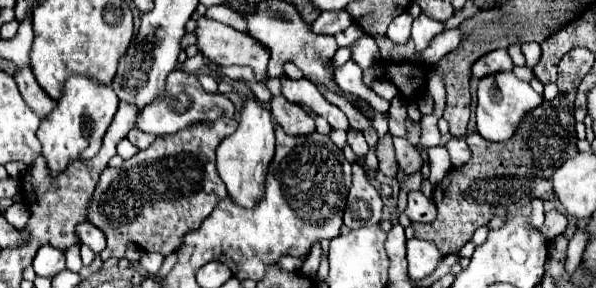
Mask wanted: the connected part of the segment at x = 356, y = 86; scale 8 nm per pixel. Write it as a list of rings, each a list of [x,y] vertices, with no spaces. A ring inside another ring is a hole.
[[[349,60],[343,68],[339,68],[339,70],[335,72],[335,80],[337,80],[337,84],[339,84],[341,90],[351,92],[351,94],[363,98],[363,100],[365,100],[367,104],[371,104],[377,112],[387,114],[389,102],[383,100],[383,98],[379,98],[373,90],[369,90],[369,86],[363,82],[363,70],[361,70],[353,60]]]

